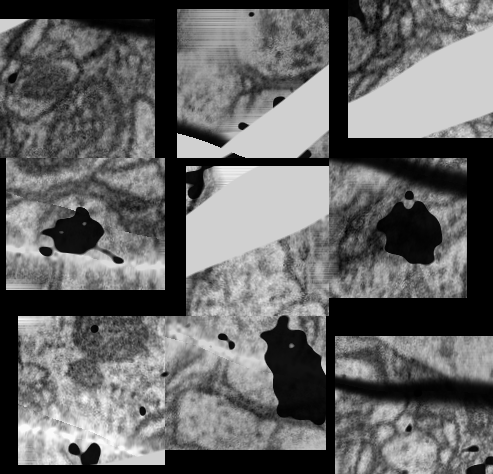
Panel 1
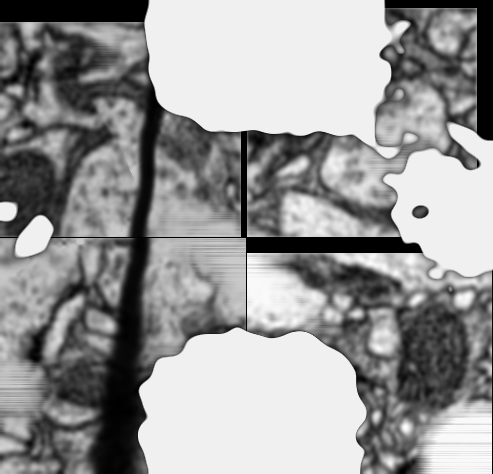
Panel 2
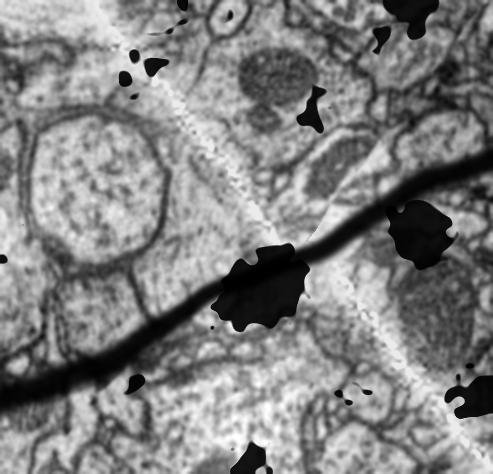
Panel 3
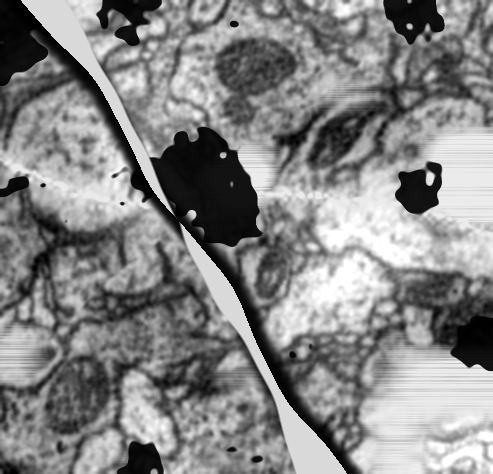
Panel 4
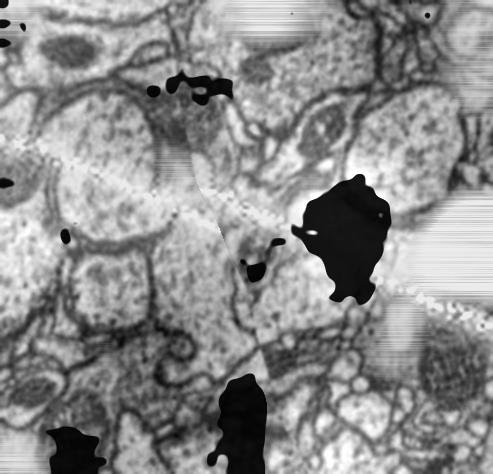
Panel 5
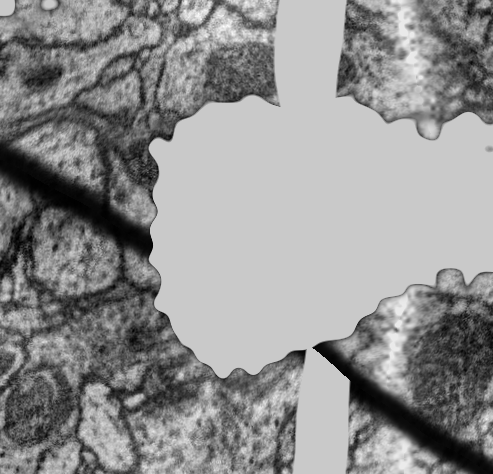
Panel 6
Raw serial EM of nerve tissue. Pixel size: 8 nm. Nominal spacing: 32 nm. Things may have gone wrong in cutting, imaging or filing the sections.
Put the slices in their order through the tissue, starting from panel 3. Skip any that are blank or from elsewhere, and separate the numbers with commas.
3, 4, 6, 5, 1, 2

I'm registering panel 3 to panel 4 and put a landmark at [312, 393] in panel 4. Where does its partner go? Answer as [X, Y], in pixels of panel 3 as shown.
[299, 369]

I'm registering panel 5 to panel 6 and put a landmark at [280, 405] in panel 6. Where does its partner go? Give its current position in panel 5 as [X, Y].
[295, 406]

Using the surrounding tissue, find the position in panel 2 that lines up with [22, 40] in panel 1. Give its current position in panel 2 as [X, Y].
[42, 342]

